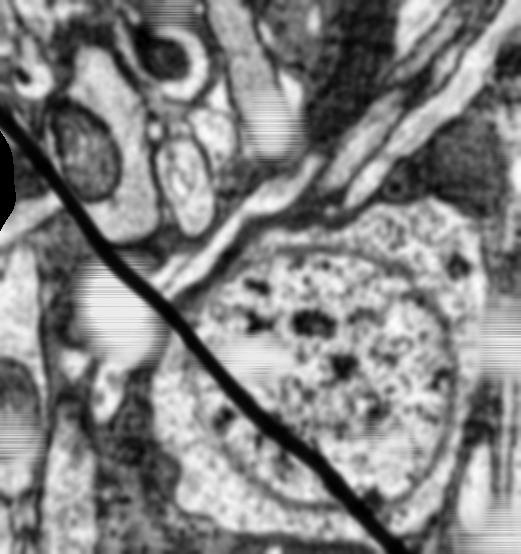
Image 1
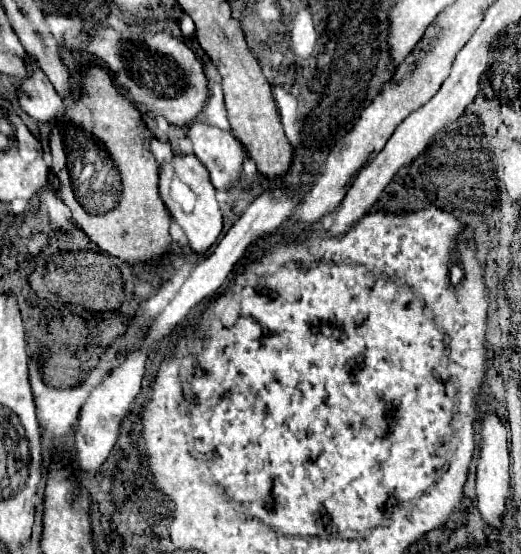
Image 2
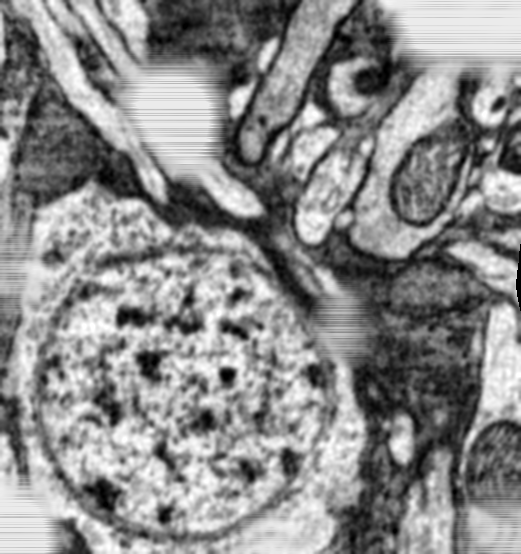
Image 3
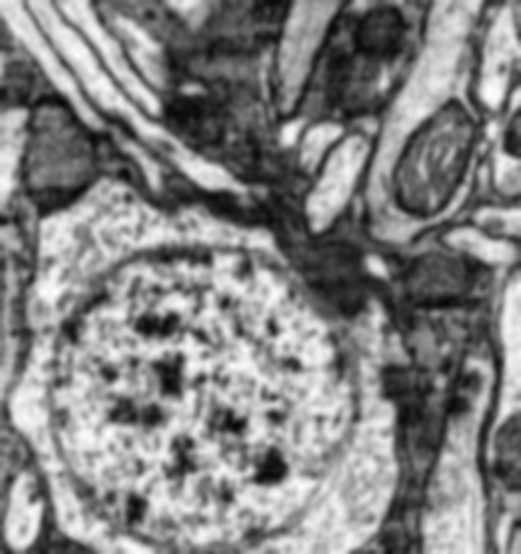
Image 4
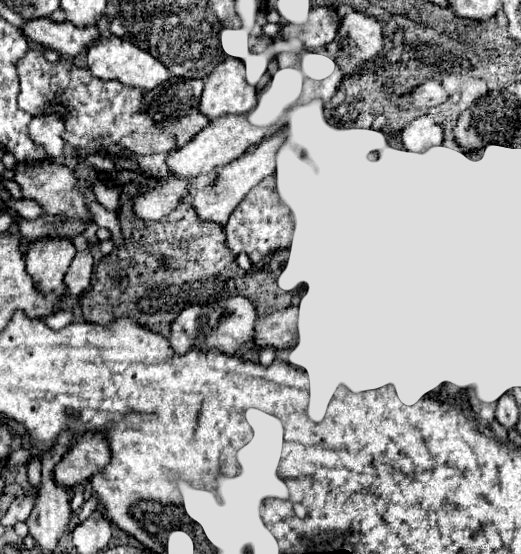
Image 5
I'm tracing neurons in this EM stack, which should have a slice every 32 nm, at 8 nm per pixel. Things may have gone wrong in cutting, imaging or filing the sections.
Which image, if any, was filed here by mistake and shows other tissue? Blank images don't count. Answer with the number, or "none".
5

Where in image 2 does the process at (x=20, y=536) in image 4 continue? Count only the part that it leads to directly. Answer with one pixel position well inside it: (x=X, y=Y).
(x=494, y=484)

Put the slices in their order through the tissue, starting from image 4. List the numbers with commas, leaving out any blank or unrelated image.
4, 3, 1, 2

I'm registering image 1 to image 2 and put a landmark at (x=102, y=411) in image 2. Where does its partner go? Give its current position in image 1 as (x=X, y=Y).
(x=114, y=370)

